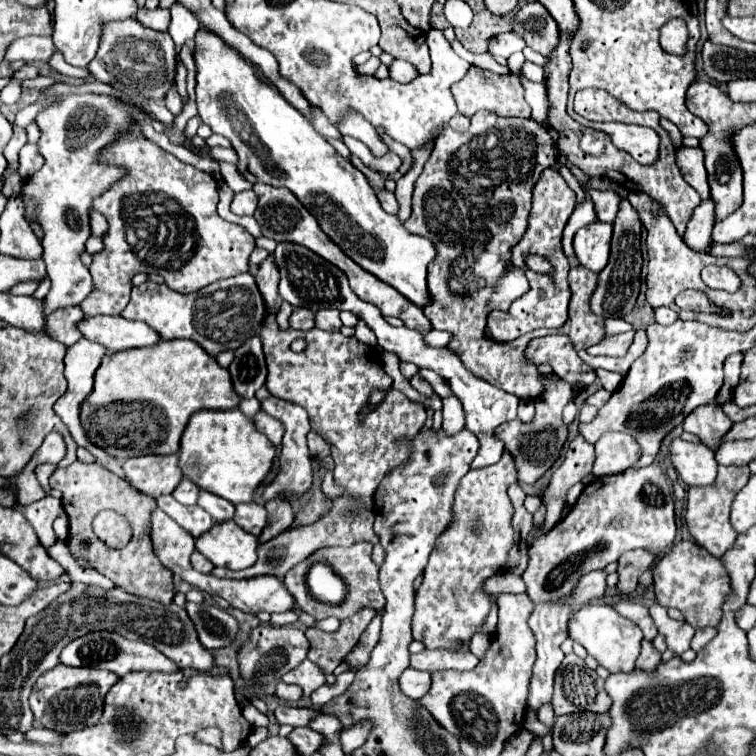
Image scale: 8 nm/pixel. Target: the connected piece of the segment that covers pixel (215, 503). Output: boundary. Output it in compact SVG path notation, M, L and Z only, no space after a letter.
M201 491L199 495L199 505L209 511L209 515L213 517L215 523L223 523L223 521L229 521L233 519L235 515L235 505L213 495L213 493L207 493L207 491Z

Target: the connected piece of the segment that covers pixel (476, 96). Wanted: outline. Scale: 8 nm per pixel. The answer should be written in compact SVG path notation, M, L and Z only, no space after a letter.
M471 65L467 75L463 77L463 81L459 81L453 87L453 97L455 97L459 113L471 117L481 109L487 109L487 111L493 111L493 113L497 113L501 117L523 117L523 119L527 119L531 115L529 105L527 105L527 101L523 97L523 93L525 93L523 85L521 85L517 75L511 75L511 73L509 75L495 75L495 73L481 69L481 67L475 67L477 69L475 71L473 67L475 65Z

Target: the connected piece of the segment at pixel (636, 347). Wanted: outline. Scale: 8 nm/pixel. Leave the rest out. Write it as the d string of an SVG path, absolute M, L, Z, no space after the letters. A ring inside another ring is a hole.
M641 329L641 331L637 331L637 335L635 335L635 341L633 341L633 345L631 345L631 349L629 349L629 357L631 359L637 359L641 353L645 353L645 349L647 349L647 343L649 343L649 339L647 339L647 333Z

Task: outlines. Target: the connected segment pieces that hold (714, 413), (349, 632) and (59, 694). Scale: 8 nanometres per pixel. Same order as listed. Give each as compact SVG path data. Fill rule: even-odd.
M709 403L705 407L697 407L693 415L685 417L683 429L697 435L703 445L709 449L717 449L723 441L723 435L731 429L731 419L721 411L721 405Z
M361 609L361 611L357 611L357 615L341 621L339 631L335 631L335 633L307 629L305 635L311 643L307 657L313 663L321 665L321 669L327 675L333 673L333 669L345 659L347 651L351 651L351 647L357 645L361 633L367 629L367 625L371 623L371 619L375 615L377 613L373 609Z
M59 663L51 671L45 671L33 685L29 705L35 715L35 725L51 729L61 735L95 725L103 713L105 695L117 679L119 677L111 671L91 667L67 667Z

